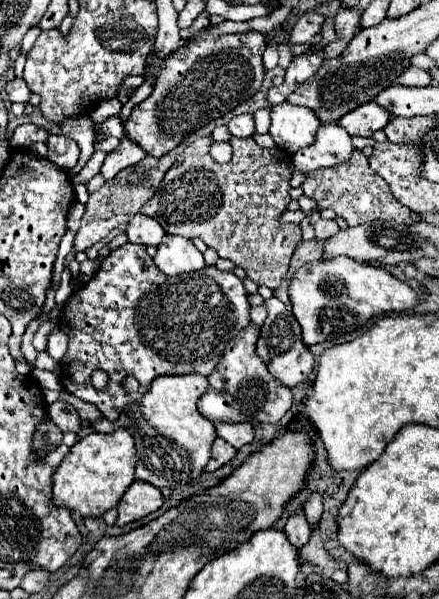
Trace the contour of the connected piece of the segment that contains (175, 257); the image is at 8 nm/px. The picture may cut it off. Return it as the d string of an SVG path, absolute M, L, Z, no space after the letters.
M171 234L163 236L161 244L157 246L157 254L153 256L153 262L167 276L195 272L205 266L203 254L193 246L191 240Z

